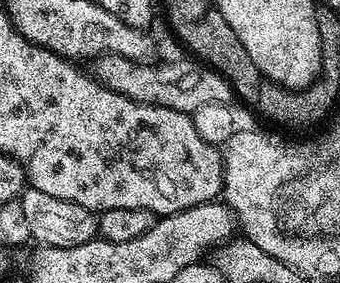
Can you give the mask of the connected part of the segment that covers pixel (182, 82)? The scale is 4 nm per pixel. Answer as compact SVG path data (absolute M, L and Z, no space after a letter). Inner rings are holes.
M101 55L93 60L92 74L108 89L132 101L187 113L200 109L200 105L229 104L235 98L234 90L230 88L228 81L224 81L224 77L220 77L220 73L201 62L186 59L174 59L171 63L138 63L136 60L129 60L128 57Z

